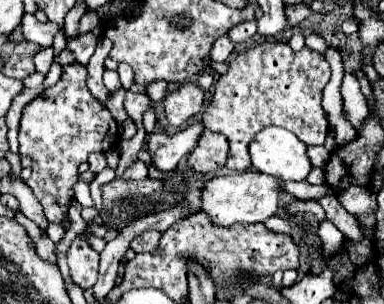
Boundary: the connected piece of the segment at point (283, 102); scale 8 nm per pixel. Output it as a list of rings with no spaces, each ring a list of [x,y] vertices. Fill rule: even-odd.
[[[266,40],[246,52],[240,52],[226,74],[214,86],[214,96],[204,110],[204,126],[228,138],[230,154],[226,168],[244,172],[250,166],[248,144],[266,126],[284,126],[294,132],[308,146],[324,144],[330,130],[328,118],[320,106],[322,88],[330,80],[330,64],[326,58],[310,48],[294,52],[280,40]]]

